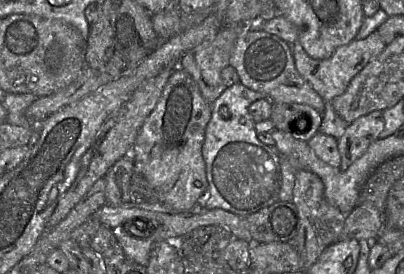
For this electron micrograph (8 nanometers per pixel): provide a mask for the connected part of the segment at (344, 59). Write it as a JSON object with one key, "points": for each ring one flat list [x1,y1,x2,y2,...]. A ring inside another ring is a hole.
{"points":[[377,31,371,33,362,40,354,39,347,45,338,47,327,59,317,60,311,58,298,44,292,44,292,56,295,66,300,74,325,101,331,100,342,95,347,89,350,81,358,74,372,59,378,56,386,47]]}

